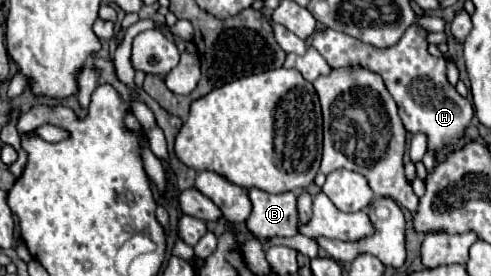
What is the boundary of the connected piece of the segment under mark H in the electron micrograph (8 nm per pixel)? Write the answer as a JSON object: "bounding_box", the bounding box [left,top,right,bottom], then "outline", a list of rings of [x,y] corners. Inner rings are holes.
{"bounding_box":[313,24,473,154],"outline":[[[411,24],[401,40],[389,48],[375,48],[363,44],[361,40],[345,34],[335,32],[331,28],[317,30],[313,34],[313,48],[327,60],[331,68],[341,66],[363,66],[383,76],[387,90],[395,98],[399,106],[399,116],[403,120],[405,130],[413,136],[423,132],[427,136],[427,148],[437,154],[447,146],[453,146],[463,138],[465,128],[473,118],[473,106],[467,98],[463,98],[455,86],[449,84],[445,76],[445,58],[435,58],[427,52],[427,30],[419,24]]]}

